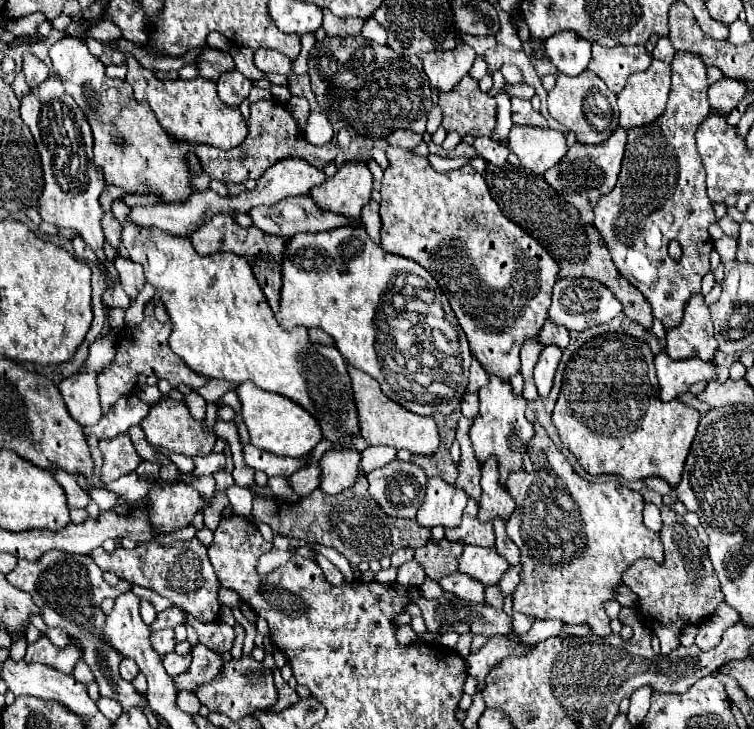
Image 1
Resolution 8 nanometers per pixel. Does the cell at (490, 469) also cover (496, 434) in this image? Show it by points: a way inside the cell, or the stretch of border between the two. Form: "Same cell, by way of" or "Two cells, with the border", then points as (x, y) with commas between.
Two cells, with the border (480, 464), (484, 463), (484, 460), (487, 460), (490, 456), (495, 456), (499, 462), (499, 473), (501, 474), (501, 480), (505, 483)

